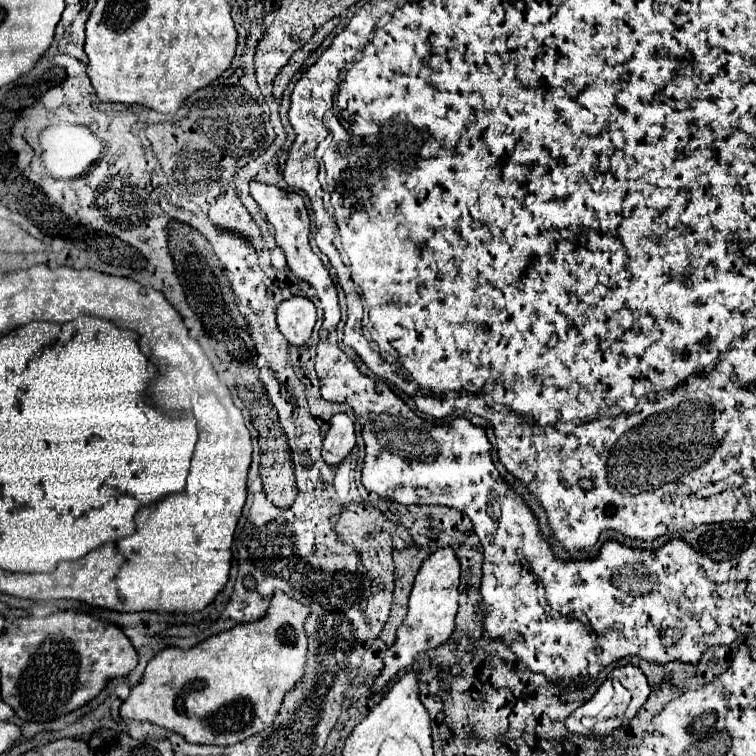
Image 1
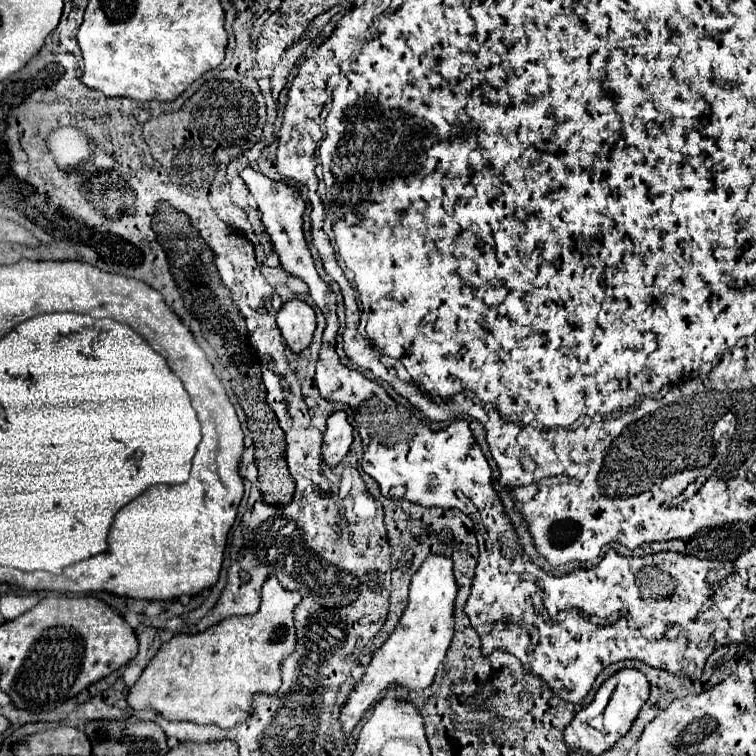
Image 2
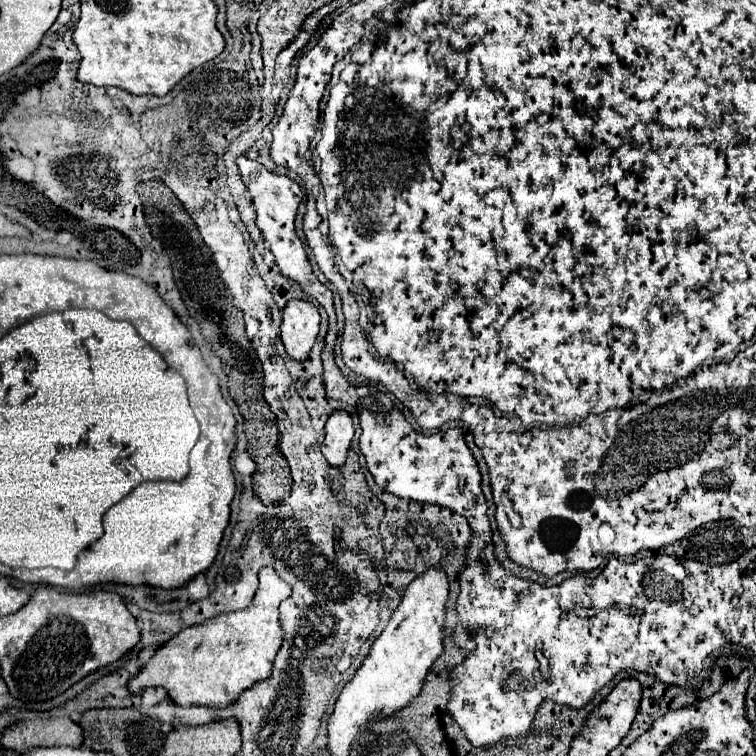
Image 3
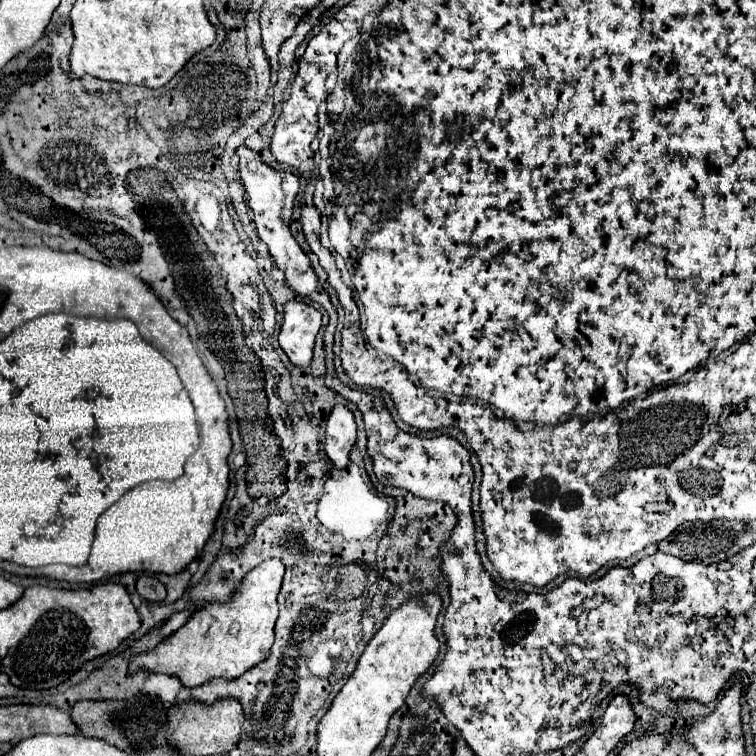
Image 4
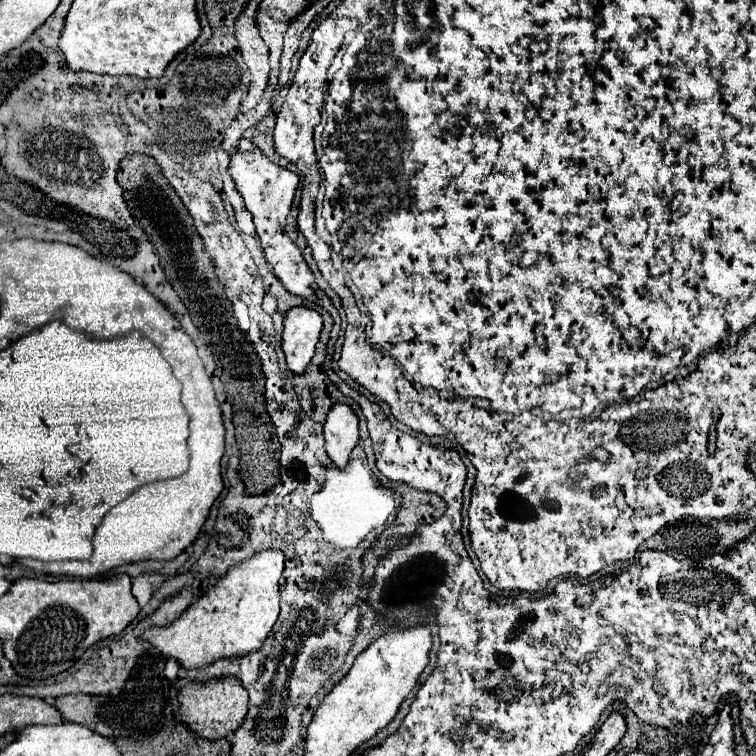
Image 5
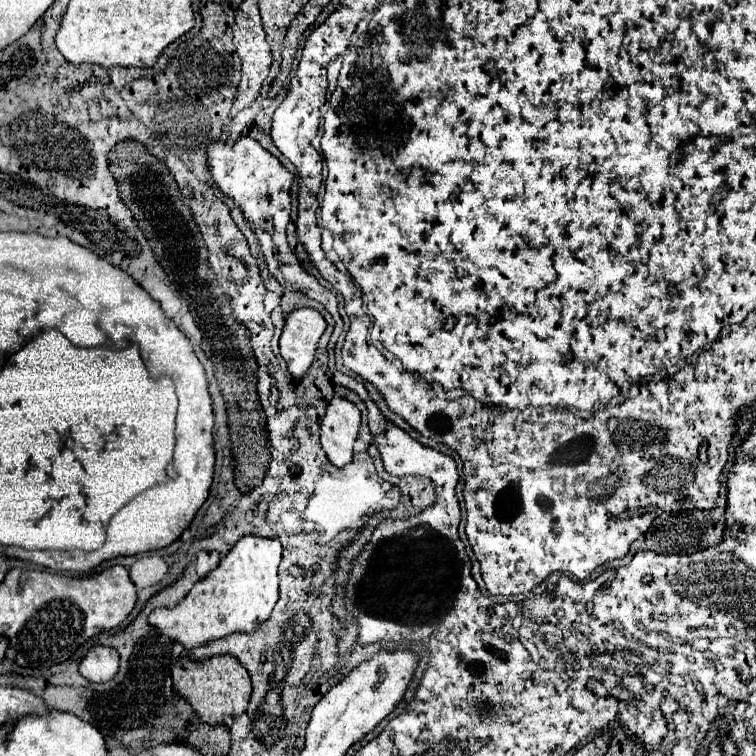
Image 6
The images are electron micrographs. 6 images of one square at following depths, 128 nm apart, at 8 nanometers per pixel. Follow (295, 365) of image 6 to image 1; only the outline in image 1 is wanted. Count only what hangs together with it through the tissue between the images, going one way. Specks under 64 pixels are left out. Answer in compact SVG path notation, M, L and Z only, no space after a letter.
M292 296L278 306L276 322L292 346L304 346L316 324L316 308L308 298Z

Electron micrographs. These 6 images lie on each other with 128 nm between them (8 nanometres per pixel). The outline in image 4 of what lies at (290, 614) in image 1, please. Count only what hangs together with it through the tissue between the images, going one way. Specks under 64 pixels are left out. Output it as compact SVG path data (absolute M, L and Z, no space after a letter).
M270 558L258 564L244 576L230 602L212 602L196 610L182 628L164 638L154 650L132 656L130 670L136 672L146 668L152 672L176 674L184 686L198 686L214 676L238 678L270 654L278 618L276 596L280 592L282 576L284 564L280 560Z

